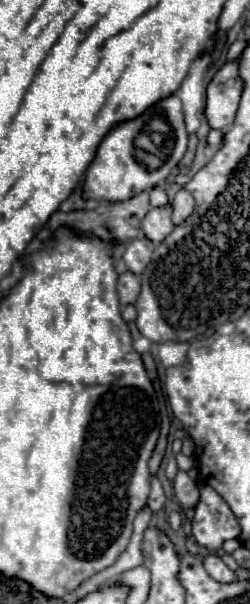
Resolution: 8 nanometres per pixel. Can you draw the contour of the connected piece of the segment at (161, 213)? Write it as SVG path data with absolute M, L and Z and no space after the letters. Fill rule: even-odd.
M170 204L162 206L162 208L152 208L144 216L140 228L142 228L144 236L154 242L154 246L158 246L174 230L174 224L172 224L170 216L172 216L172 206Z

